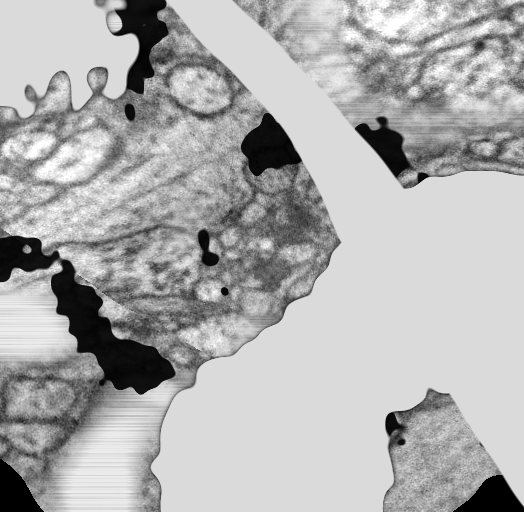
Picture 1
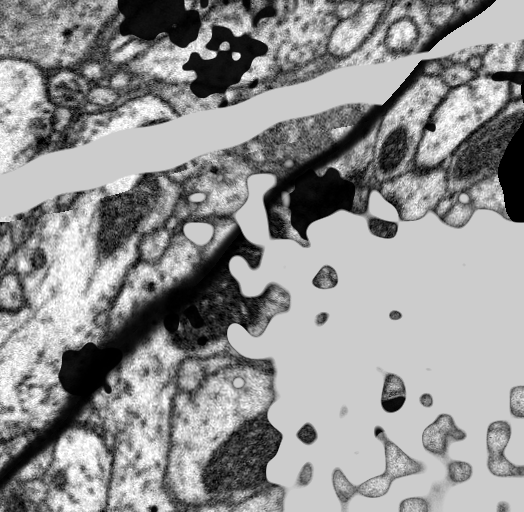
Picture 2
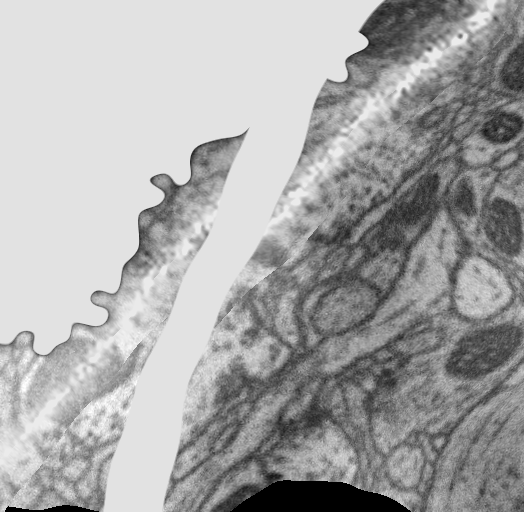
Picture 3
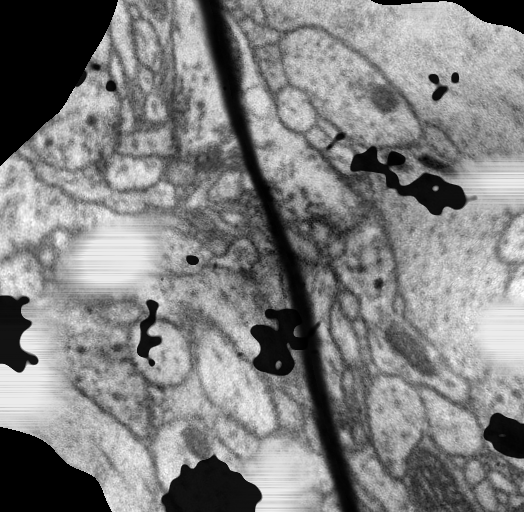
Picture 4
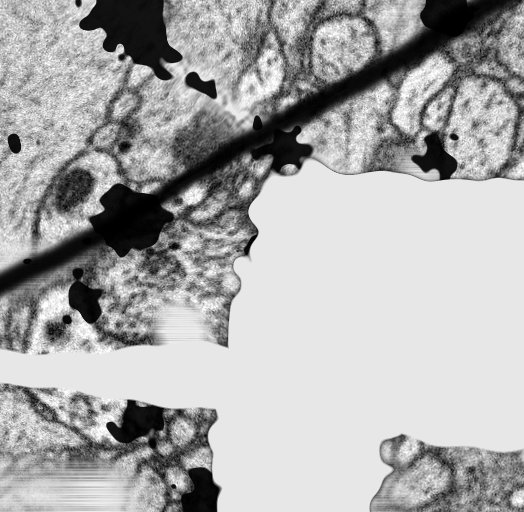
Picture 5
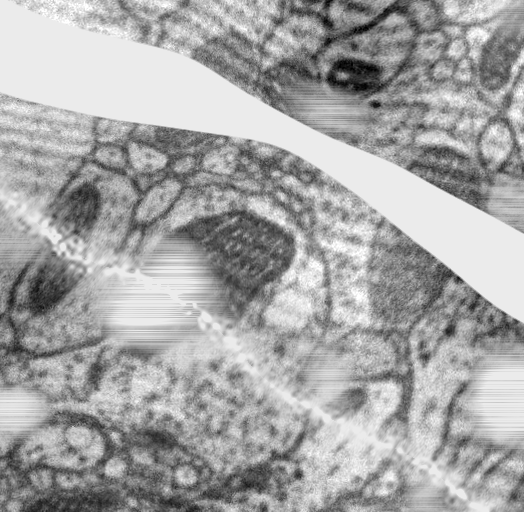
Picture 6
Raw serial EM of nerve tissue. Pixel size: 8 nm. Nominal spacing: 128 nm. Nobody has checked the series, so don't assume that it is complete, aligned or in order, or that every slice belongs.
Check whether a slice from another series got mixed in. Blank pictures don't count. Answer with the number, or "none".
none

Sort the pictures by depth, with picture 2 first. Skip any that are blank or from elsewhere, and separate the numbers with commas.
2, 6, 5, 1, 4, 3

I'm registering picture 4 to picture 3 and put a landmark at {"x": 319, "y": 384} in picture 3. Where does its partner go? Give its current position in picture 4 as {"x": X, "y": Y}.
{"x": 129, "y": 193}

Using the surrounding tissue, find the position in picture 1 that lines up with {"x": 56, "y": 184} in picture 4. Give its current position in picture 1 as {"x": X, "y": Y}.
{"x": 412, "y": 55}

